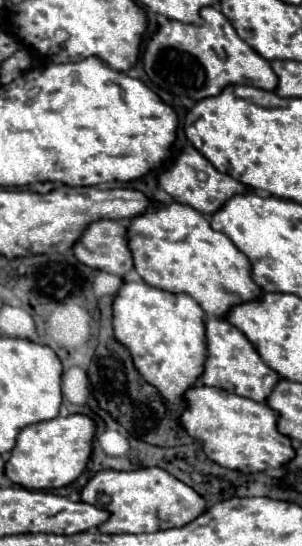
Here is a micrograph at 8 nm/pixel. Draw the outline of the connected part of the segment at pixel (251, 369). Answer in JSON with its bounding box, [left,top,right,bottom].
[200,316,278,402]

